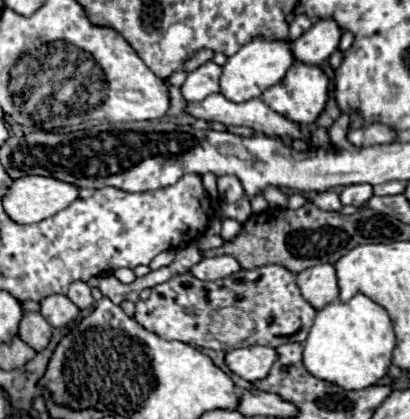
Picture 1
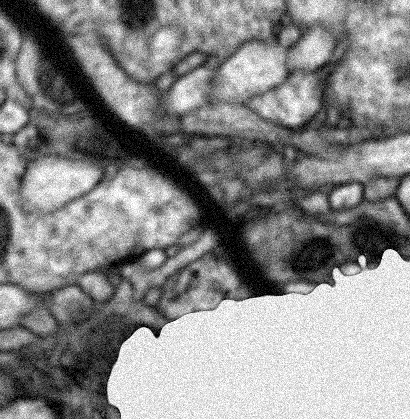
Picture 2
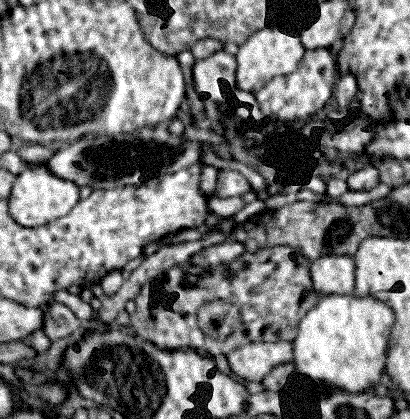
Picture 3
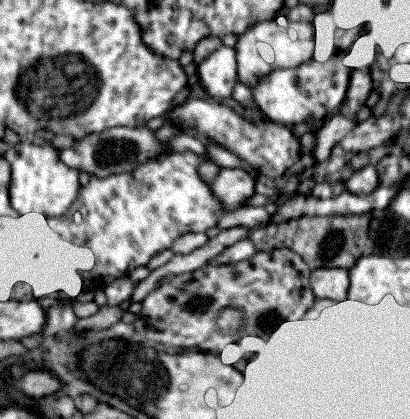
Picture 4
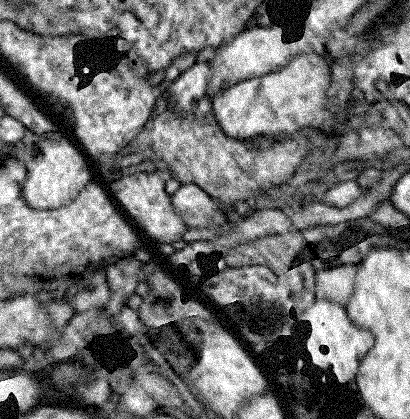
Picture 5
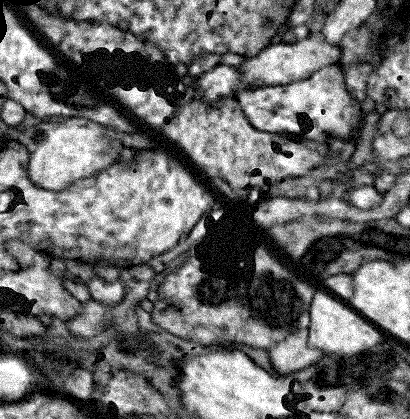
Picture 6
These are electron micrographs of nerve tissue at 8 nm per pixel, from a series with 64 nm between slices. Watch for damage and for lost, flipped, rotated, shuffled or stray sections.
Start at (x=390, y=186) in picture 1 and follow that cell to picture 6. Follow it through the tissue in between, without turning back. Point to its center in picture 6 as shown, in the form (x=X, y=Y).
(x=385, y=181)

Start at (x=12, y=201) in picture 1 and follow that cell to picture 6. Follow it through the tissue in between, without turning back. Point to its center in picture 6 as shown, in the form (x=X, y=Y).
(x=66, y=151)

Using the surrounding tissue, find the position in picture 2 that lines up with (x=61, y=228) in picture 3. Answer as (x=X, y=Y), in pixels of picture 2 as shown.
(x=84, y=205)

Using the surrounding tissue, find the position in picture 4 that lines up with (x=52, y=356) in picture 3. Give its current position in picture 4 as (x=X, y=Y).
(x=39, y=352)

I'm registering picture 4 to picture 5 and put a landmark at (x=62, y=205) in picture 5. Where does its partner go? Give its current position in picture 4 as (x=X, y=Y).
(x=57, y=213)

